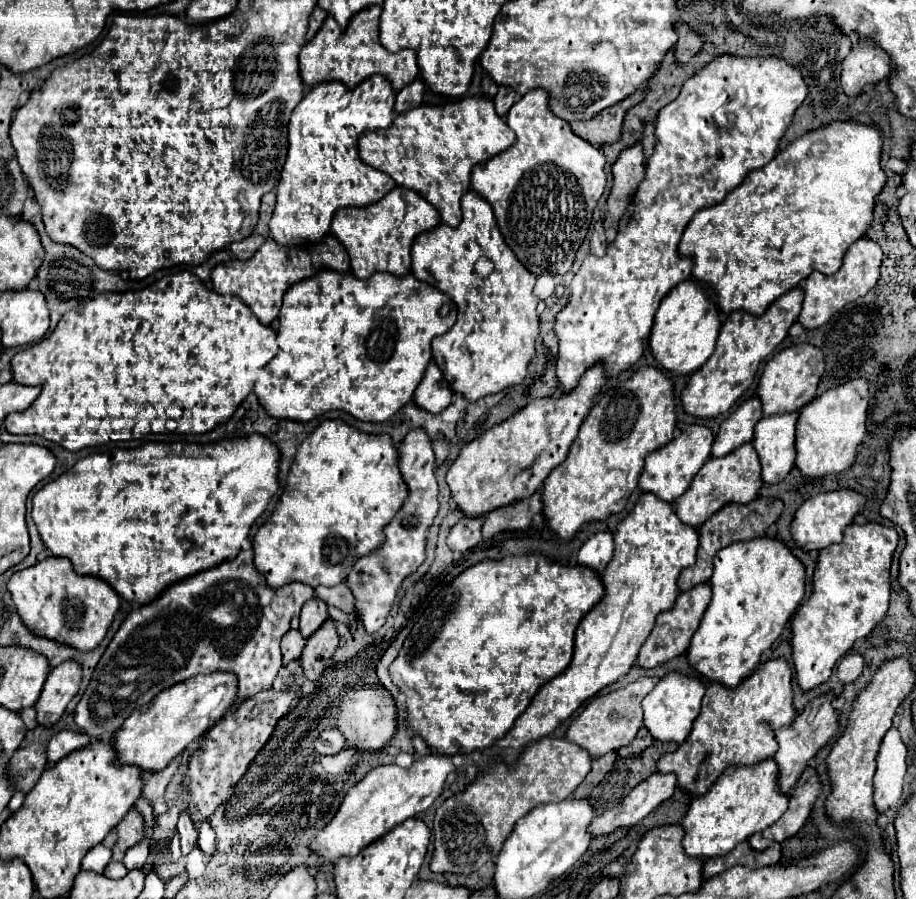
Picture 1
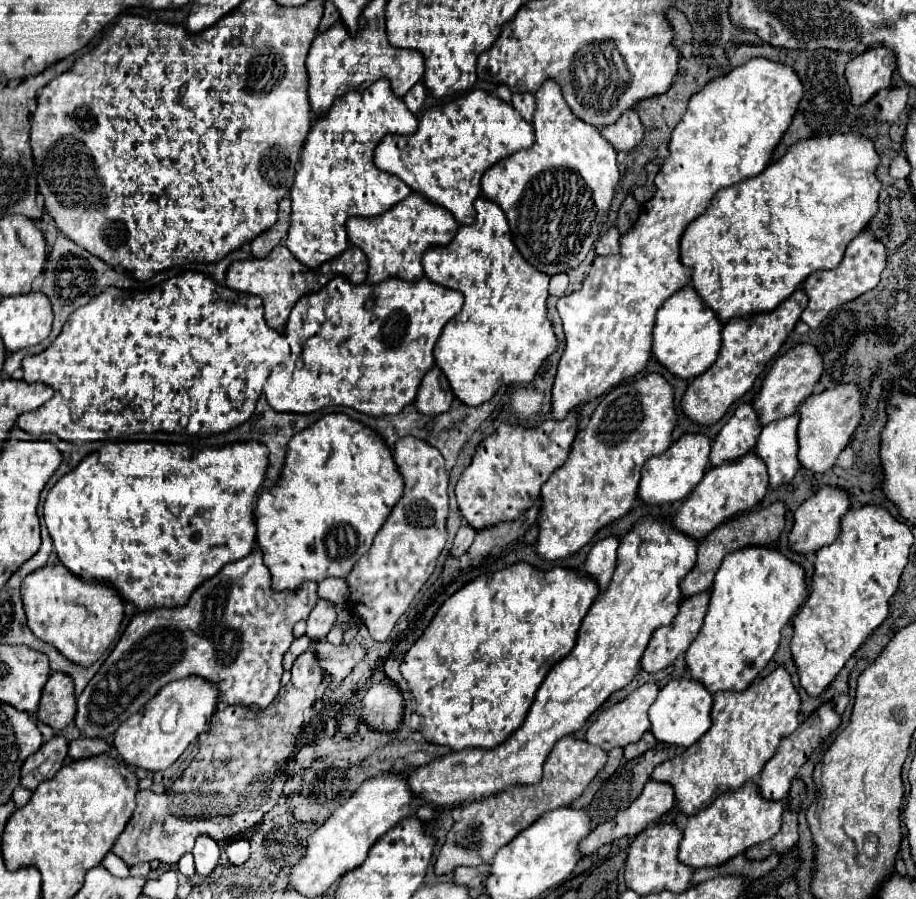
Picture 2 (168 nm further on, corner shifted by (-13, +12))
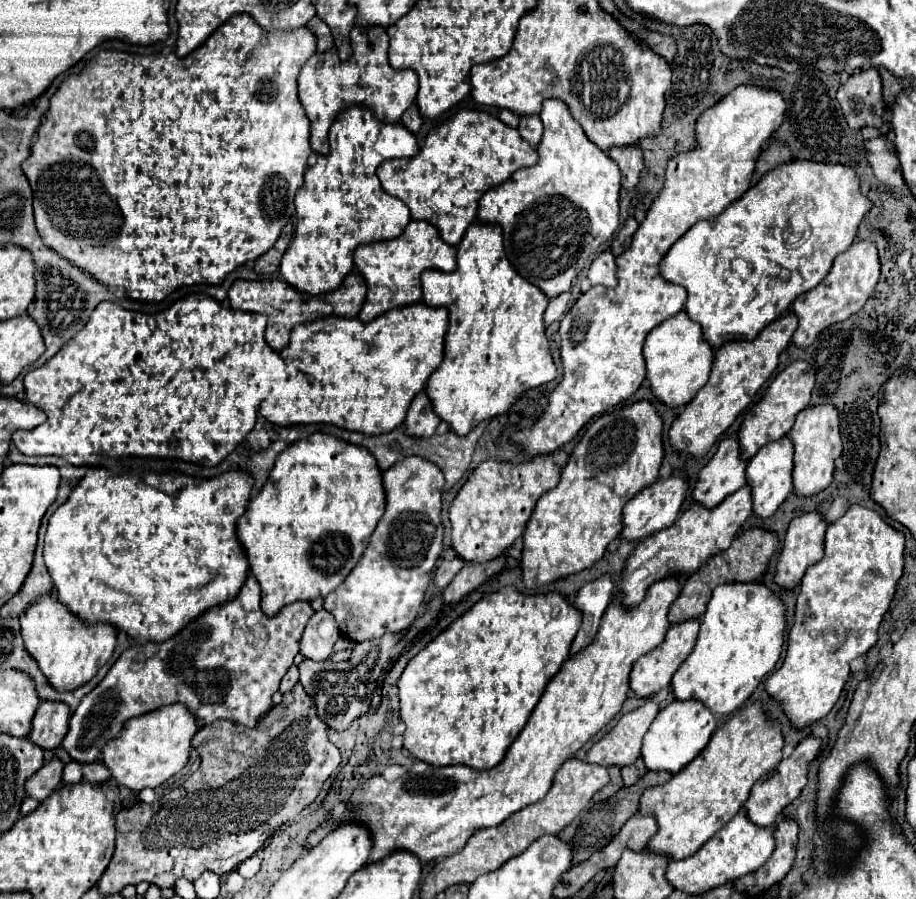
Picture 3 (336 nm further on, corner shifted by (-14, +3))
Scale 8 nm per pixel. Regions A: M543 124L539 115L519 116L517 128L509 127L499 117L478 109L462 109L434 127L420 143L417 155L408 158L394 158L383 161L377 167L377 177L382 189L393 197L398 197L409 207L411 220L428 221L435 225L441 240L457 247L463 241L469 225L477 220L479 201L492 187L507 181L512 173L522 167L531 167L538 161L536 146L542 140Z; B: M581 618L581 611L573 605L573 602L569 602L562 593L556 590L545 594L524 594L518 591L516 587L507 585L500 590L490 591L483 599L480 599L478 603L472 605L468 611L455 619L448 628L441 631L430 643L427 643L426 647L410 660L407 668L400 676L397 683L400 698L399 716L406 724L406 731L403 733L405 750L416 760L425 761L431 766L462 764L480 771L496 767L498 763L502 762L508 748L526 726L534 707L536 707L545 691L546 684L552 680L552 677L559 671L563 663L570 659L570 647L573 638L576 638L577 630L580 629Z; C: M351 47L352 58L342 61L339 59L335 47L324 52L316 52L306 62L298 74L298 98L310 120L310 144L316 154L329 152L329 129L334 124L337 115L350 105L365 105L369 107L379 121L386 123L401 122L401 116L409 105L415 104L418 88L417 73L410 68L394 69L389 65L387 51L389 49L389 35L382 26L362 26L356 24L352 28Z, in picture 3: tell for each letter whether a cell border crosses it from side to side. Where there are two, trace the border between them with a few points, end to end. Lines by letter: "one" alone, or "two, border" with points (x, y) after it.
A: two, border (517, 127), (518, 132), (535, 147)
B: one
C: one

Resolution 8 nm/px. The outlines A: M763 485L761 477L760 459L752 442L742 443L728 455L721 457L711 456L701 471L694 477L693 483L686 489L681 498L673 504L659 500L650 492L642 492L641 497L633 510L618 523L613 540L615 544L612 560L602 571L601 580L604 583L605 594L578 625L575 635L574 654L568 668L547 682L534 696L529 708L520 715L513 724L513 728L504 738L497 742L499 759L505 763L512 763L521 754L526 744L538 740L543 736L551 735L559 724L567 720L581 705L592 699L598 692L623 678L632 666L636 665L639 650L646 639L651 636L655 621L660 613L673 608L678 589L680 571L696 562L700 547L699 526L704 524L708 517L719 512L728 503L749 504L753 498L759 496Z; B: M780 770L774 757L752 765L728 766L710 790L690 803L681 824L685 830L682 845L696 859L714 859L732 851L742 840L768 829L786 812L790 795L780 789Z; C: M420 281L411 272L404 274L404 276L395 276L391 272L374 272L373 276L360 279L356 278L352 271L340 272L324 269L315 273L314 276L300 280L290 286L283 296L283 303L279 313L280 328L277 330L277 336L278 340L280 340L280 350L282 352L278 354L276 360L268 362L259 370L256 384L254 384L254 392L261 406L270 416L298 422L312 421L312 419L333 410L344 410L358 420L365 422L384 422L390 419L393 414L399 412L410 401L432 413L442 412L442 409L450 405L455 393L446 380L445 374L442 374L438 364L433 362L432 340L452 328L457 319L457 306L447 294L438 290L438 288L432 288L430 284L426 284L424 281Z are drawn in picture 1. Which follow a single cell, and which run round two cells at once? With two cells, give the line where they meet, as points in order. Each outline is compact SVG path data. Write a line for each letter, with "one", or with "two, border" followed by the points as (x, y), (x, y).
A: two, border (673, 504), (675, 513), (685, 523), (697, 530)
B: one
C: two, border (432, 361), (426, 366), (423, 376), (415, 388), (413, 400)

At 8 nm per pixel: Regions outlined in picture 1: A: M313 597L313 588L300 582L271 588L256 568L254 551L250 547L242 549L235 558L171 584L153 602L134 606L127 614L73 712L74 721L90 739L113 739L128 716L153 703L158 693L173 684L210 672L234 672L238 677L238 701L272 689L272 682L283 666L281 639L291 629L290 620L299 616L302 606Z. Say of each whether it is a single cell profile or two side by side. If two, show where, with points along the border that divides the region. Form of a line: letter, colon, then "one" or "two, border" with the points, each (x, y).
A: one

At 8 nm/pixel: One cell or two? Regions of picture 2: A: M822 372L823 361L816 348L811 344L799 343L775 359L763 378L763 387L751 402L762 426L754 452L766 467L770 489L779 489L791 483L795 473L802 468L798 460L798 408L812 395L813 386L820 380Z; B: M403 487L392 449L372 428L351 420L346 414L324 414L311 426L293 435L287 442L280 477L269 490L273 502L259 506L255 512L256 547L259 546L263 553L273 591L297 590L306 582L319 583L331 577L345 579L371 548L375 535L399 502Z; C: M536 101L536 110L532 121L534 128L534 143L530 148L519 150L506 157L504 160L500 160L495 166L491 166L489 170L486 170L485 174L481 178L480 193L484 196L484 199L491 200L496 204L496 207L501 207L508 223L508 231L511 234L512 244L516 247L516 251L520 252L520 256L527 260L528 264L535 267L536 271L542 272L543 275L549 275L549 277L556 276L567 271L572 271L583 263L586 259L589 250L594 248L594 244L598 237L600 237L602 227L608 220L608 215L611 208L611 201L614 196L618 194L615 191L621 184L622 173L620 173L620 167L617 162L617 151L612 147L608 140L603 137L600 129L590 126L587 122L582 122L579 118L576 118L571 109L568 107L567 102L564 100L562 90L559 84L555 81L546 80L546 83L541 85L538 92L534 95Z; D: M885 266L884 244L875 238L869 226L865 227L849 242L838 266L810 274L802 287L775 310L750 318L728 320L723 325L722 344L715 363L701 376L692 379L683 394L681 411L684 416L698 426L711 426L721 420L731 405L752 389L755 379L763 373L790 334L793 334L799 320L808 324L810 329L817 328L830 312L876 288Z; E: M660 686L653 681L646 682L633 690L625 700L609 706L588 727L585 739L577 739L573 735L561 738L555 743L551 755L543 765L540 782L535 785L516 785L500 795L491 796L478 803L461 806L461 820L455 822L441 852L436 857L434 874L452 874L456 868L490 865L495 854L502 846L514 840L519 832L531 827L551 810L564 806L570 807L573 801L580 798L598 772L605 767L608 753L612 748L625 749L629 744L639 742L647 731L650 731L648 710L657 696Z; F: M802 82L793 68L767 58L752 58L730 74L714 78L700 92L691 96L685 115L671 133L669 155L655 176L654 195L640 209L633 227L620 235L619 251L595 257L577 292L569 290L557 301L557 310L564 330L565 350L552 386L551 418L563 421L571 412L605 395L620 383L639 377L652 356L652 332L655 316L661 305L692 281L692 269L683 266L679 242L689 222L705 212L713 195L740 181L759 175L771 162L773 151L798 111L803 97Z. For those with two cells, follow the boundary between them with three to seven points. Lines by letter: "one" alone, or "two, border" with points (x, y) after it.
A: two, border (797, 413), (795, 412), (781, 419), (770, 421), (762, 427)
B: one
C: one
D: two, border (801, 288), (807, 297), (807, 303), (802, 309), (799, 316), (800, 319)
E: two, border (585, 739), (588, 743), (598, 745), (608, 752)
F: one

